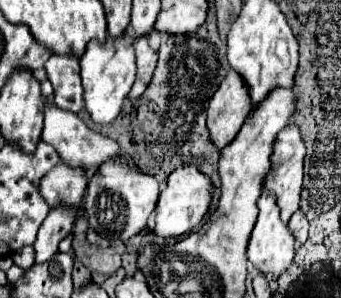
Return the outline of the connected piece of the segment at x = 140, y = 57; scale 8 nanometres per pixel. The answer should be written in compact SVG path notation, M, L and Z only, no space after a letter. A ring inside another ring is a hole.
M140 36L134 40L134 50L136 50L136 66L138 66L138 80L134 82L128 98L136 100L142 96L142 92L148 88L152 80L152 72L156 68L156 52L148 46L146 36Z

